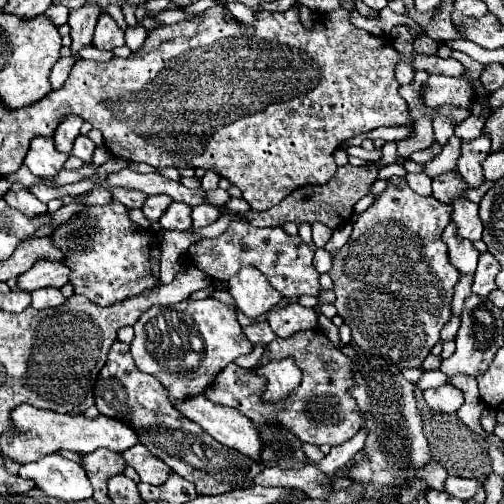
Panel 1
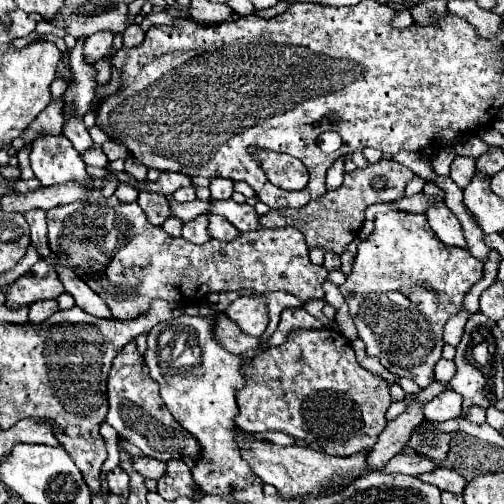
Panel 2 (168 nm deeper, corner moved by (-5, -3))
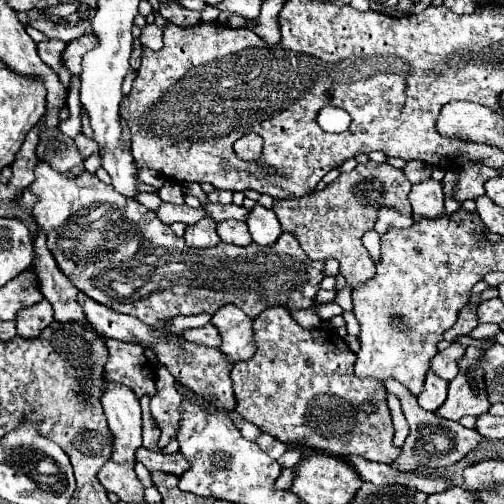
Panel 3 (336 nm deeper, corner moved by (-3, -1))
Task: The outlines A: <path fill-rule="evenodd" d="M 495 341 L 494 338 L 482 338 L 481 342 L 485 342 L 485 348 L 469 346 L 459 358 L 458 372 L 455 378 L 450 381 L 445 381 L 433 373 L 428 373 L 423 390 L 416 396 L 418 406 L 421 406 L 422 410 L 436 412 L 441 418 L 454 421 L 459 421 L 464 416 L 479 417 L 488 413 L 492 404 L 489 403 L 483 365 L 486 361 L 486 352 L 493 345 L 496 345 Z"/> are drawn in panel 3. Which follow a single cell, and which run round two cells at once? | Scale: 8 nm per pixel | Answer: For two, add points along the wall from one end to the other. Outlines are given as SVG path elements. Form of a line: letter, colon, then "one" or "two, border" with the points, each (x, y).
A: two, border (449, 381), (446, 397), (436, 411)

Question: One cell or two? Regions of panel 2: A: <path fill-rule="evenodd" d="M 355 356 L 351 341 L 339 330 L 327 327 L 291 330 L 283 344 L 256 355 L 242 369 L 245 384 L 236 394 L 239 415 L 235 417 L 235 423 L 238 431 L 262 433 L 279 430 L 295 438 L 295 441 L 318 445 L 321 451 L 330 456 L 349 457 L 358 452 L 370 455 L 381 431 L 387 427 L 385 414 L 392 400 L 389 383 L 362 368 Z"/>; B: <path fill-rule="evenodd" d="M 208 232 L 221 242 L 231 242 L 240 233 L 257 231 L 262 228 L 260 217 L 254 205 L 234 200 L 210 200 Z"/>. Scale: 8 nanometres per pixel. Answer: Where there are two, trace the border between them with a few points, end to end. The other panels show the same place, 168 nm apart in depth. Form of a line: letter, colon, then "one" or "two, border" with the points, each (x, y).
A: one
B: two, border (211, 213), (222, 215), (239, 233)

